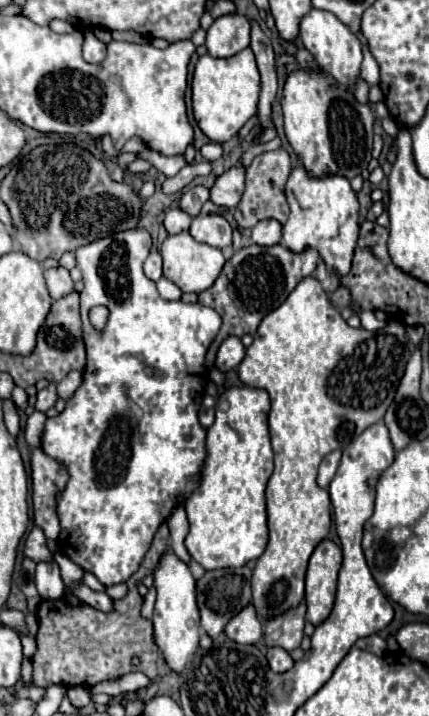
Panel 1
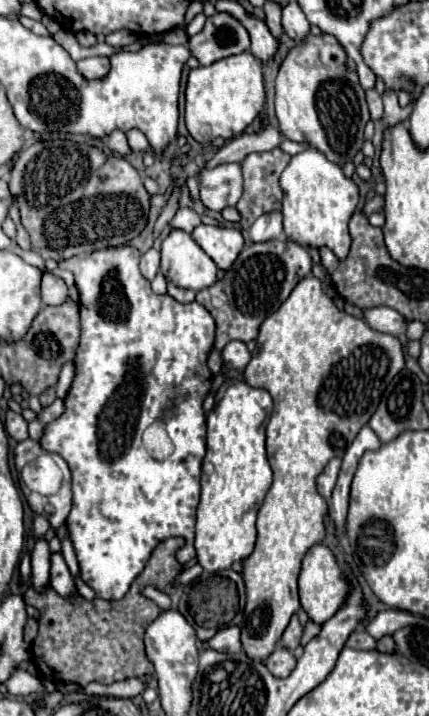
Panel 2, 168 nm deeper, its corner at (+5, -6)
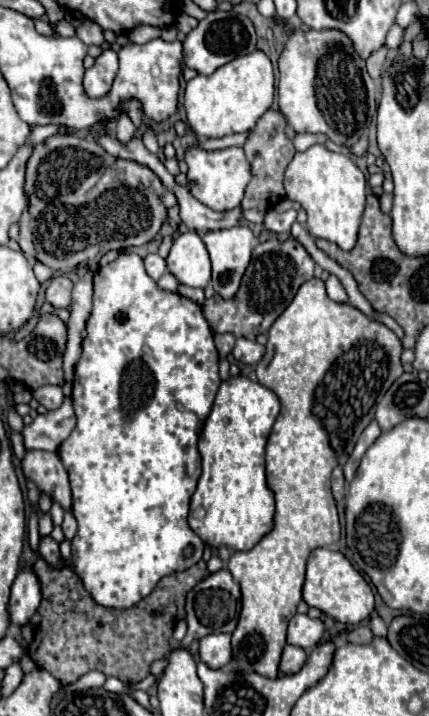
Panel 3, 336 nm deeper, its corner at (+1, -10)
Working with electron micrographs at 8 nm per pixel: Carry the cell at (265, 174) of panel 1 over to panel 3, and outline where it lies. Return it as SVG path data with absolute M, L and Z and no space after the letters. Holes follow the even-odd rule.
M268 110L258 120L256 128L252 130L250 138L244 144L244 152L246 152L246 158L248 158L248 164L250 164L250 172L252 172L252 180L250 180L250 184L246 188L246 196L242 200L244 210L250 210L250 208L270 210L284 198L284 186L282 186L284 170L296 154L290 138L284 136L284 126L286 126L284 116L280 112Z

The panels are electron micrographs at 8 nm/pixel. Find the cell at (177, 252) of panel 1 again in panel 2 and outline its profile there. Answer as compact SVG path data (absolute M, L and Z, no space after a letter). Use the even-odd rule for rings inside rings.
M172 230L162 242L160 272L180 288L202 290L216 282L214 260L184 230Z

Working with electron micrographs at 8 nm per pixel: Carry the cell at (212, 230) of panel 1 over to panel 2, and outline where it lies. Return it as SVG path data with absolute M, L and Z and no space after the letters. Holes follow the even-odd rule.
M200 224L194 228L192 238L224 272L234 264L236 256L244 248L244 236L238 228L220 228L210 224Z

